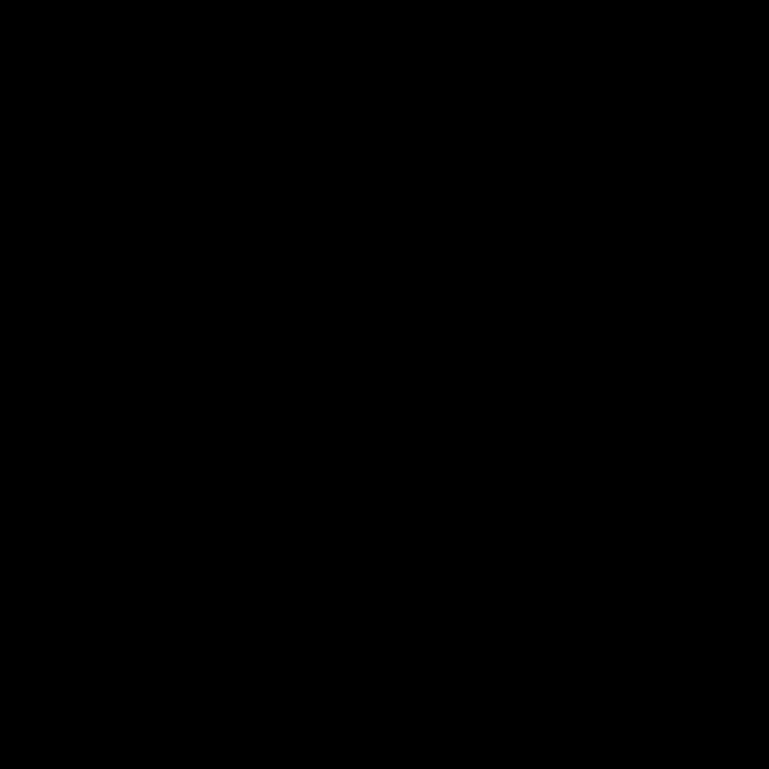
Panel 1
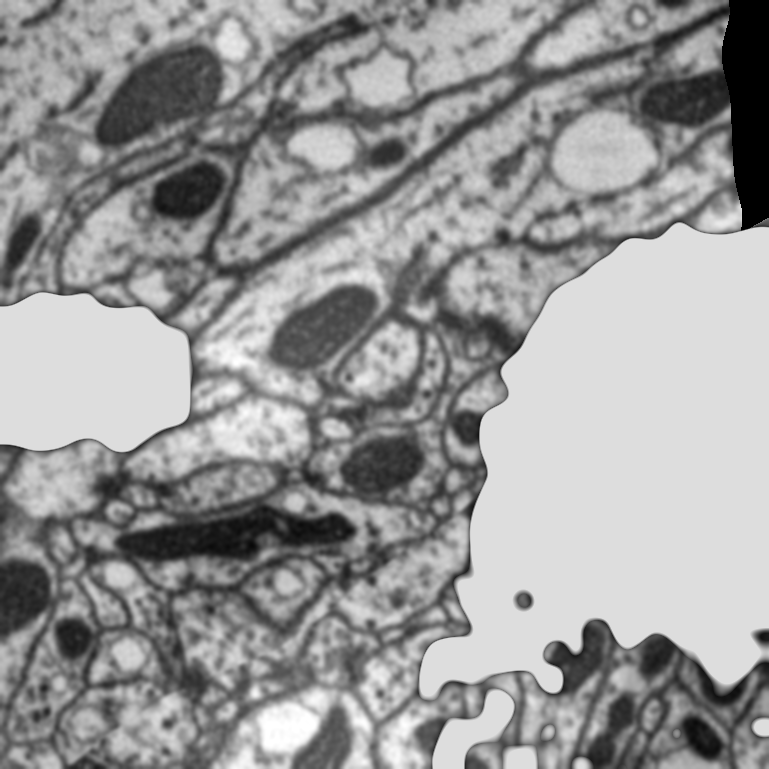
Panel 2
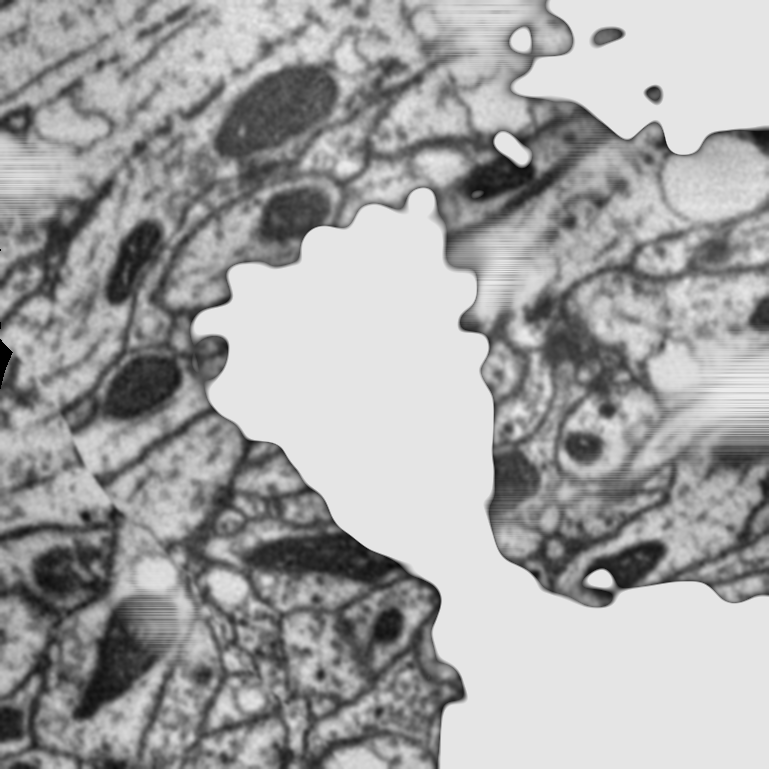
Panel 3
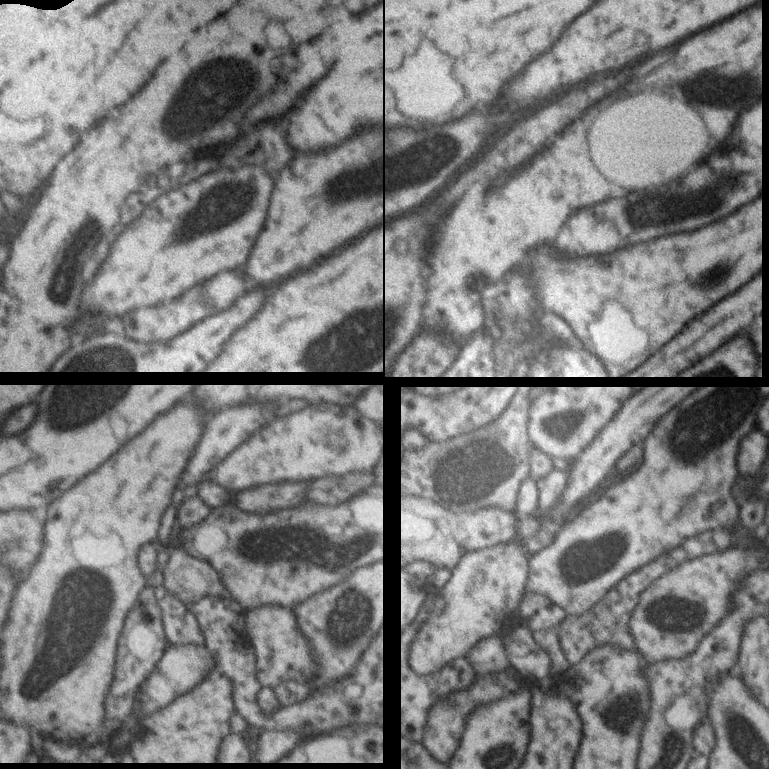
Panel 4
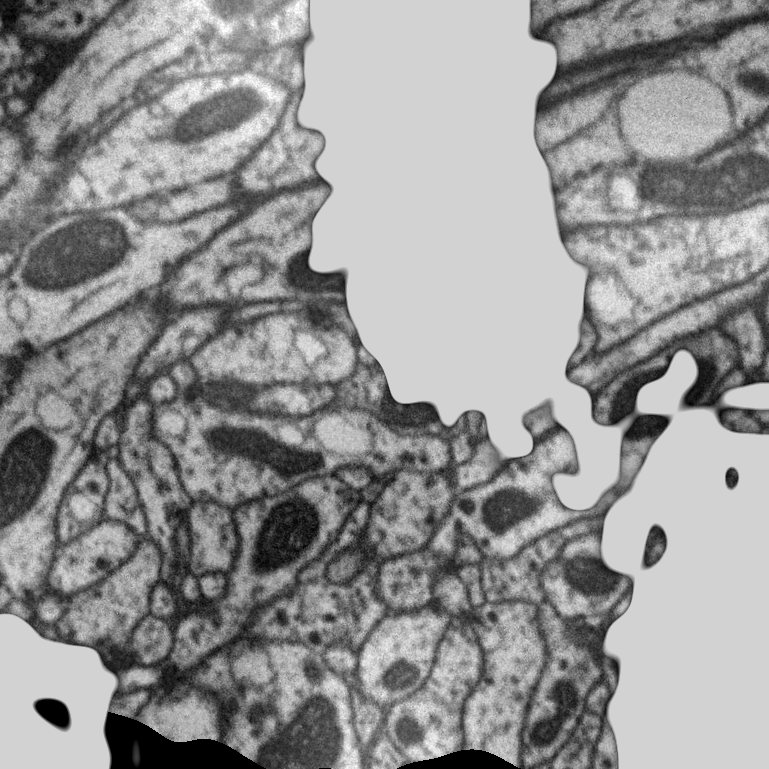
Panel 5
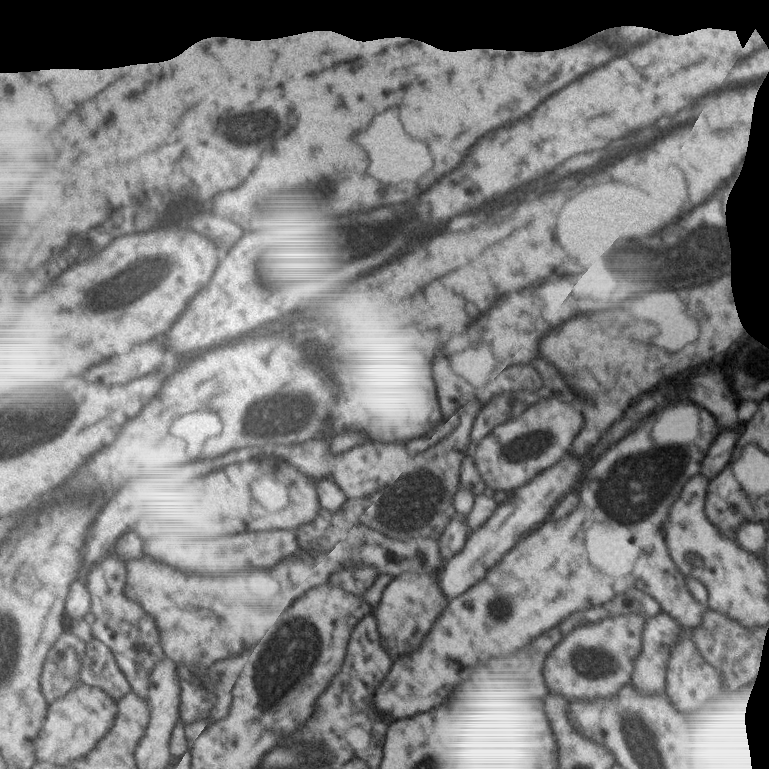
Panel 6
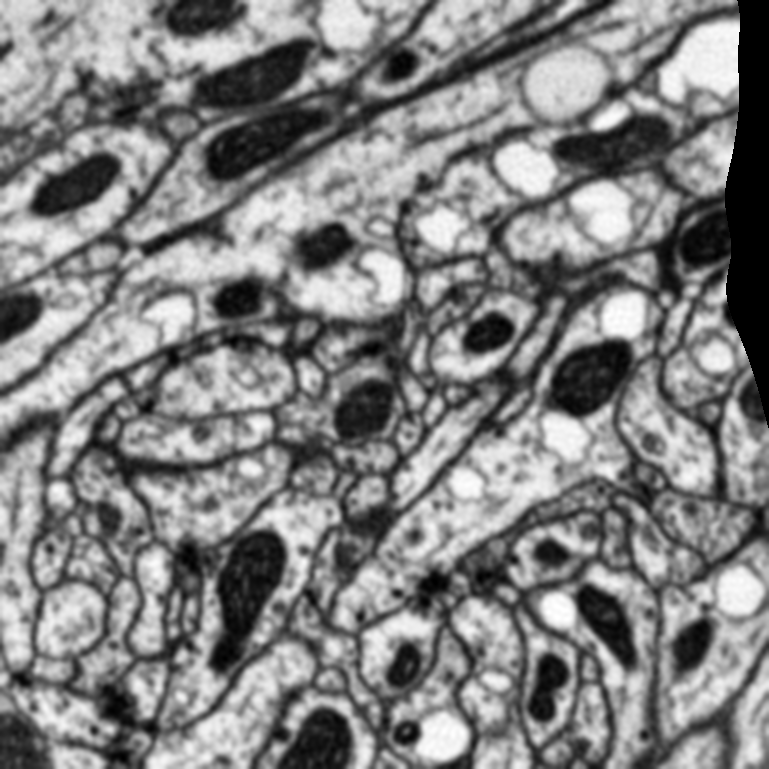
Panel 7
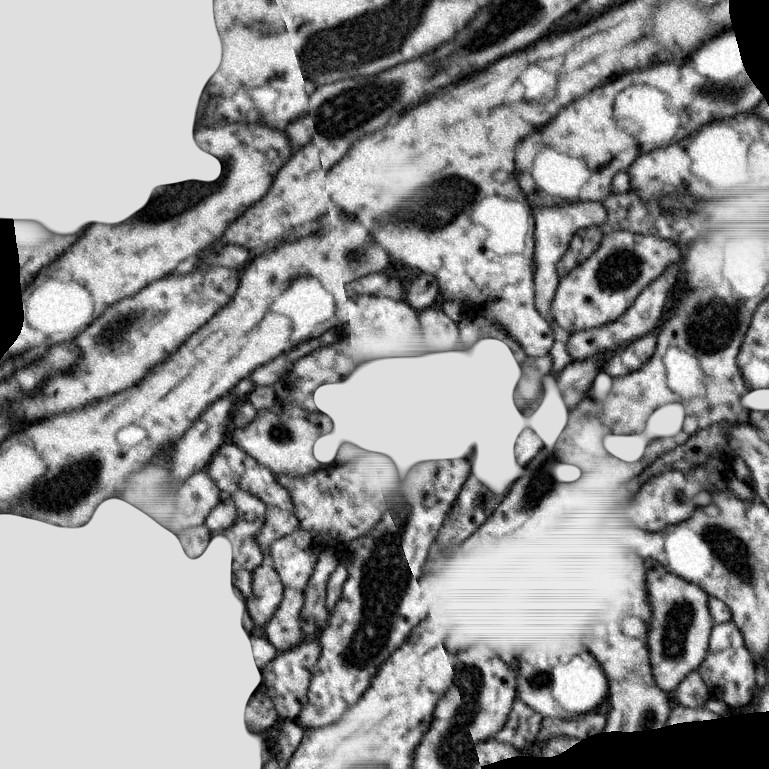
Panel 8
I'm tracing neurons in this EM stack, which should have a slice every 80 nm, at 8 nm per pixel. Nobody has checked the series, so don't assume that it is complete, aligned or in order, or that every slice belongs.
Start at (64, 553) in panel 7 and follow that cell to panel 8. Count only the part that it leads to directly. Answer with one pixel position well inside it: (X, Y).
(189, 547)

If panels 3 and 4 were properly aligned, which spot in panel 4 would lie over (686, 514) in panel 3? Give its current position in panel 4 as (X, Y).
(664, 489)

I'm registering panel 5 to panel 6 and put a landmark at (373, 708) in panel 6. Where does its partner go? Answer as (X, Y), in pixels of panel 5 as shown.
(360, 599)

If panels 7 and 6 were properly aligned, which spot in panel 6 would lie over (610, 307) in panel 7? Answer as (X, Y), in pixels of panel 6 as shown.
(658, 421)

